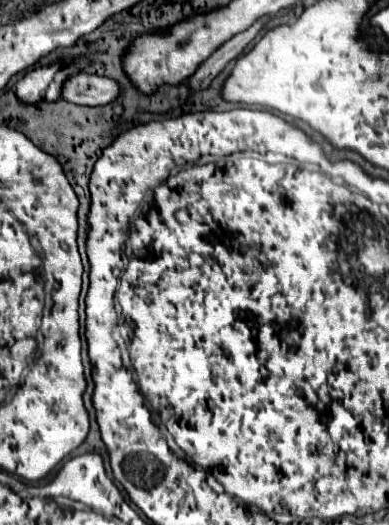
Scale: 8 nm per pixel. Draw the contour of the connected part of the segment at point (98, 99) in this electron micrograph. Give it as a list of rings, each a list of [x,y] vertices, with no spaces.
[[[75,73],[71,75],[61,89],[61,99],[75,103],[75,105],[107,105],[119,95],[119,87],[115,81],[99,75],[89,73]]]

